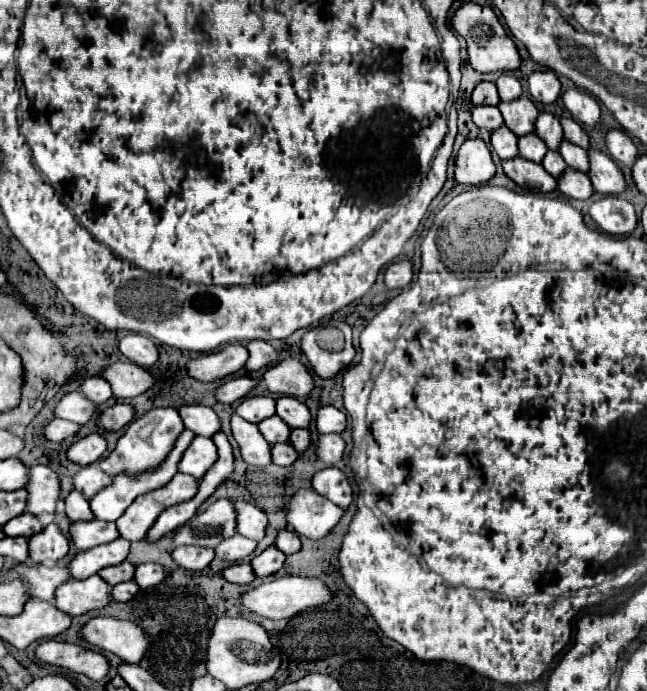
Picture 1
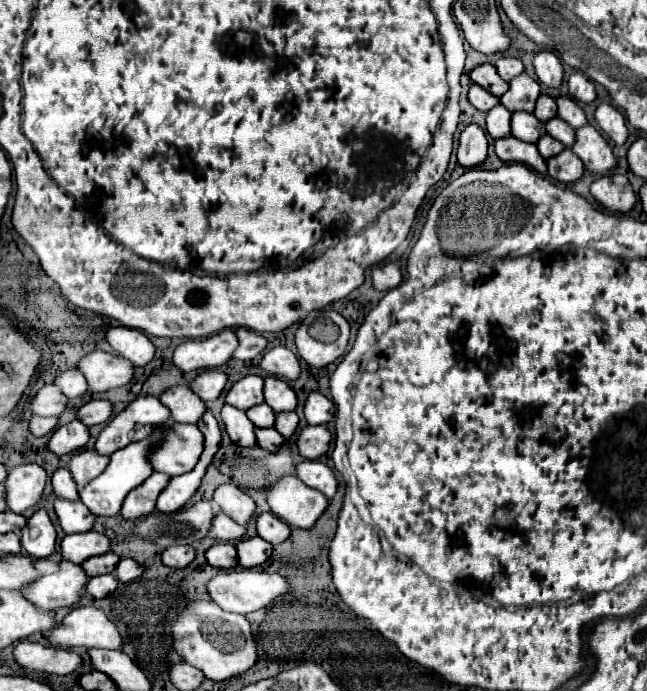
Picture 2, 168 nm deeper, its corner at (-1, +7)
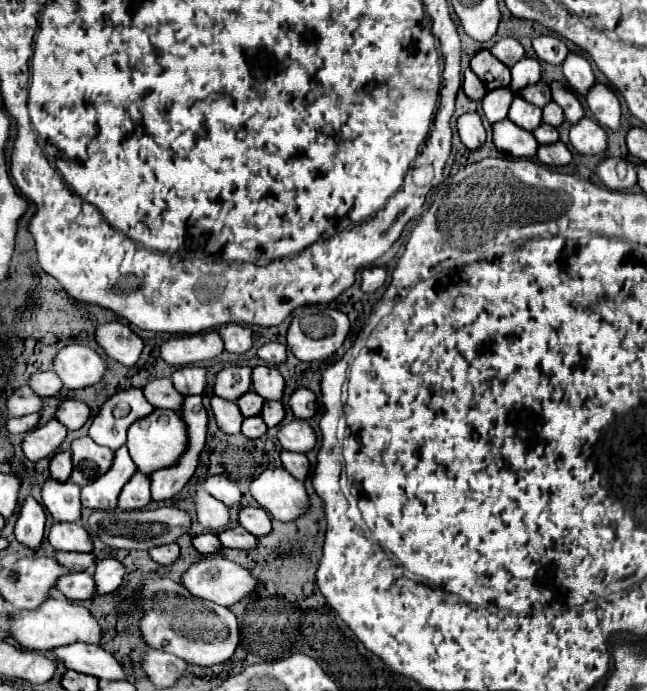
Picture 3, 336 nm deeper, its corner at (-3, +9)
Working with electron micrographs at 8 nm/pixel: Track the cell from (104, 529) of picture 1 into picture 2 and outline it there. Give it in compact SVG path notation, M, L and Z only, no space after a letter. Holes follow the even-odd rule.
M55 500L55 512L59 518L61 528L65 534L81 534L91 532L95 528L97 516L83 506L83 502L69 502L69 500Z

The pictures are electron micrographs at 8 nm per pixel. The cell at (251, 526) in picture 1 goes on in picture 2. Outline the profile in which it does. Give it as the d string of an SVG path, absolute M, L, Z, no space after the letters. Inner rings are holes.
M223 484L213 494L221 510L241 526L247 526L255 514L255 500L233 484Z

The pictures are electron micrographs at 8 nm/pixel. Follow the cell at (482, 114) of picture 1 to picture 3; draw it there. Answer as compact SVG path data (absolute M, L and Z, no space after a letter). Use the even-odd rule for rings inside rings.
M467 68L465 72L463 72L463 90L465 90L465 94L471 98L471 100L481 100L481 96L485 96L485 92L487 92L487 88L485 88L485 84L481 84L481 80L471 72L471 68Z

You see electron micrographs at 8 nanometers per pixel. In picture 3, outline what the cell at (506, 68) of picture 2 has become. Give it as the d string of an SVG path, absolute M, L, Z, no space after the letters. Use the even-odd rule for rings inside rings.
M503 38L491 46L491 54L497 60L501 60L505 66L511 68L517 60L521 60L525 56L525 50L515 38Z

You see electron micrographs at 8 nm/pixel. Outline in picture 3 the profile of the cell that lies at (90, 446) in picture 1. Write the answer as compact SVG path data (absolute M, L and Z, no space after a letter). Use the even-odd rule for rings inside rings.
M49 420L47 424L37 426L23 438L21 450L27 460L37 462L41 458L51 456L65 440L65 436L67 436L67 428L63 424L57 424L57 420Z

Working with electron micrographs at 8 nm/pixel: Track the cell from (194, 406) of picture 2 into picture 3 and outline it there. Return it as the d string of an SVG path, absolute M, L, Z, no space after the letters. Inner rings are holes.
M157 378L147 382L143 388L143 394L147 398L147 402L155 408L171 408L171 410L179 410L183 396L173 388L173 382L169 378Z

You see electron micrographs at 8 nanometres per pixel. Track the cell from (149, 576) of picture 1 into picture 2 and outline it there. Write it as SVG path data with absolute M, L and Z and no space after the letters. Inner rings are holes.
M123 558L121 562L119 562L119 566L115 568L115 576L119 578L119 582L131 582L131 580L135 580L135 578L139 578L145 570L143 570L145 566L141 566L139 562L135 562L135 560L131 560L131 558Z

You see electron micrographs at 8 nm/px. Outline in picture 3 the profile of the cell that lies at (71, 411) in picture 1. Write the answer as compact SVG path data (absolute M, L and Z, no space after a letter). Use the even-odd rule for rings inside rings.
M21 386L7 396L5 406L7 406L7 416L25 416L41 410L41 396L37 396L29 386Z

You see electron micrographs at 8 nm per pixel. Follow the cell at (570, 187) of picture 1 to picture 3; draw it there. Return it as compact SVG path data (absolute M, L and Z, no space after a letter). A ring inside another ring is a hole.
M555 142L555 144L541 144L537 148L535 158L547 166L565 166L571 162L573 156L563 142Z

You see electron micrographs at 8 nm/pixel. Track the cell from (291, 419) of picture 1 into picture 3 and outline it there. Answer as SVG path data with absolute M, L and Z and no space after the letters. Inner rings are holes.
M255 366L251 372L251 388L265 400L281 400L285 380L273 366Z

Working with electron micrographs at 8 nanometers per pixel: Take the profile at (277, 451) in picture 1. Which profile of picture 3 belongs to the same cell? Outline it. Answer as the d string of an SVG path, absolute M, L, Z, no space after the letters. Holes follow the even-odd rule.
M249 416L243 420L241 424L241 434L247 436L247 438L259 438L267 432L267 426L265 422L261 420L261 416Z

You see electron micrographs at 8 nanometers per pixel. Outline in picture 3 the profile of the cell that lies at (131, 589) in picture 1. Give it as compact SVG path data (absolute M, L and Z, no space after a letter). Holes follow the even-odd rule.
M89 570L69 572L57 578L53 590L61 592L67 600L89 600L93 596L93 578Z

